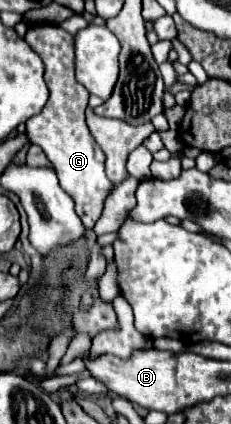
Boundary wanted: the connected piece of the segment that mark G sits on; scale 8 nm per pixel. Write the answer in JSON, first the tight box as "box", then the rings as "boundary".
{"box":[24,25,114,229],"boundary":[[[38,25],[38,27],[30,27],[24,39],[34,51],[38,51],[38,55],[40,55],[40,59],[44,63],[44,79],[46,79],[46,85],[50,89],[50,99],[42,107],[42,111],[26,121],[26,133],[28,133],[32,143],[36,143],[36,145],[40,145],[44,149],[44,153],[48,155],[48,159],[54,165],[54,171],[56,171],[56,175],[60,179],[62,189],[74,199],[78,217],[82,219],[86,229],[92,229],[94,223],[100,219],[102,209],[104,209],[104,201],[110,195],[114,185],[112,185],[112,181],[106,179],[104,153],[94,143],[94,139],[92,139],[92,135],[90,135],[90,131],[86,127],[86,121],[84,121],[84,111],[88,107],[88,91],[74,79],[74,41],[72,41],[74,37],[68,31],[64,31],[62,27],[58,27],[58,25]]]}

